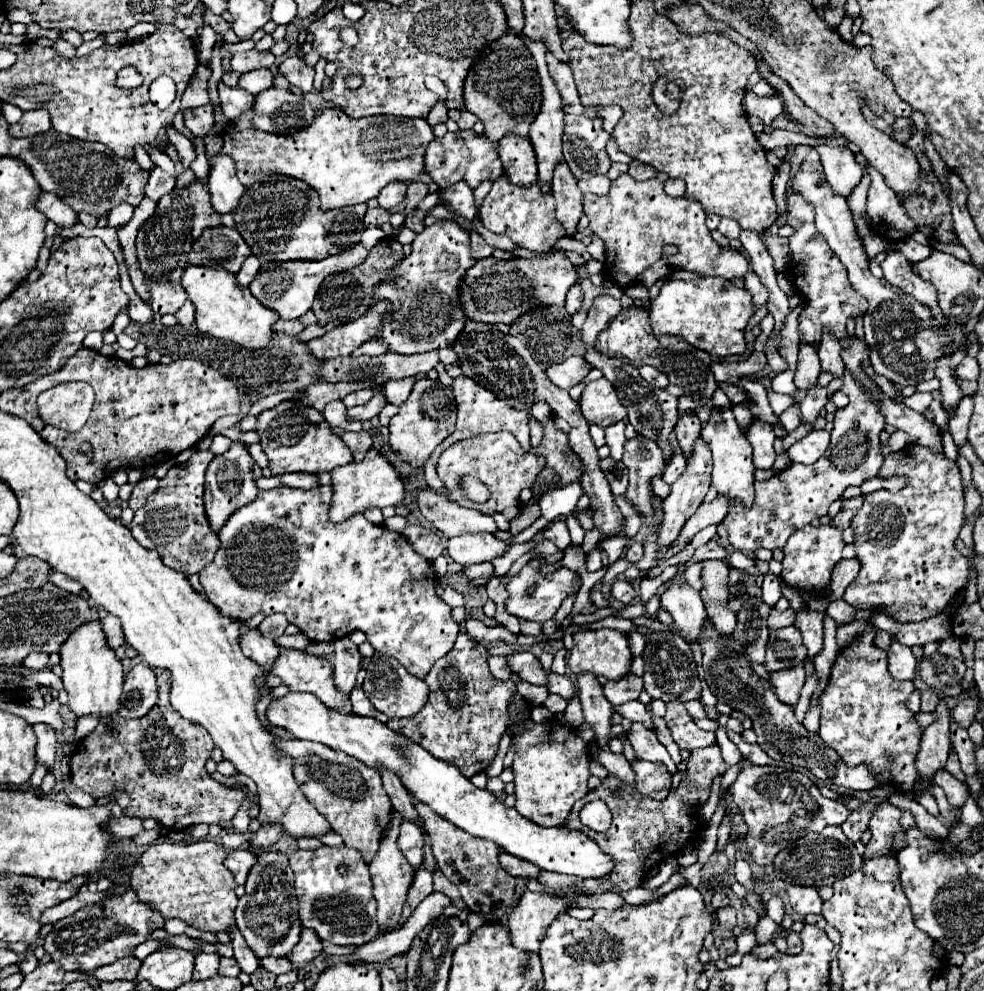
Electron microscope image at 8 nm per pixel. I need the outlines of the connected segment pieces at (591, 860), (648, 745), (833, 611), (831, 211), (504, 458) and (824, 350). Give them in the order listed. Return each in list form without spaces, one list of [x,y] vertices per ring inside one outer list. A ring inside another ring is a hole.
[[[289,693],[269,703],[267,719],[275,727],[289,729],[297,739],[323,743],[335,751],[343,751],[359,759],[367,767],[373,767],[373,769],[385,767],[393,771],[401,779],[409,795],[429,805],[431,811],[435,811],[443,819],[451,821],[453,825],[457,825],[459,829],[475,837],[497,843],[507,853],[519,859],[525,859],[537,865],[539,869],[557,871],[557,873],[565,873],[565,875],[573,875],[581,879],[589,879],[589,877],[599,879],[611,873],[611,869],[615,867],[615,863],[611,861],[611,855],[603,853],[599,845],[595,845],[595,841],[587,837],[583,831],[571,831],[565,825],[561,827],[535,825],[527,817],[519,815],[515,809],[505,807],[487,789],[477,789],[467,777],[459,773],[455,765],[435,759],[421,745],[417,745],[409,737],[403,737],[403,733],[389,729],[385,723],[373,717],[329,709],[311,693]]]
[[[633,723],[631,731],[629,731],[629,741],[631,741],[635,755],[639,759],[645,759],[645,761],[651,761],[651,763],[661,763],[661,765],[667,767],[667,771],[671,775],[677,773],[677,765],[673,763],[667,749],[659,743],[659,739],[655,737],[655,733],[651,729],[645,729],[643,725]]]
[[[839,599],[839,601],[831,601],[829,603],[827,615],[831,619],[835,619],[837,623],[849,623],[853,619],[853,615],[855,615],[855,609],[849,603],[845,603],[843,599]]]
[[[811,149],[807,159],[789,179],[789,191],[801,195],[815,209],[815,227],[827,239],[829,247],[837,253],[841,263],[849,273],[849,283],[855,291],[859,291],[867,301],[869,309],[863,317],[865,321],[865,341],[871,349],[871,367],[875,373],[887,377],[899,387],[917,385],[923,379],[931,379],[935,369],[935,357],[939,353],[953,353],[959,343],[967,345],[967,335],[963,335],[961,327],[953,323],[935,325],[931,321],[931,311],[925,305],[913,301],[911,295],[903,293],[899,287],[893,287],[887,281],[881,281],[871,275],[867,255],[859,237],[855,237],[855,223],[851,221],[851,211],[843,195],[835,195],[831,185],[823,177],[823,167],[819,161],[819,153]]]
[[[499,431],[499,433],[481,433],[481,435],[457,441],[451,447],[447,447],[443,451],[443,455],[439,457],[437,475],[445,483],[445,487],[449,489],[449,497],[455,503],[459,503],[463,507],[479,509],[481,513],[487,513],[487,515],[499,511],[507,519],[511,519],[511,517],[517,517],[521,513],[519,493],[525,487],[533,487],[533,483],[535,483],[539,471],[543,471],[543,467],[545,467],[543,457],[523,451],[511,433]],[[461,473],[473,473],[475,479],[481,479],[481,483],[485,483],[489,493],[491,493],[489,501],[475,503],[475,501],[467,499],[463,493],[463,487],[461,487]]]
[[[823,333],[823,341],[819,345],[819,359],[821,359],[821,369],[825,373],[831,373],[835,379],[843,377],[845,365],[841,361],[841,345],[839,341],[835,341],[835,337],[831,337],[831,333]]]

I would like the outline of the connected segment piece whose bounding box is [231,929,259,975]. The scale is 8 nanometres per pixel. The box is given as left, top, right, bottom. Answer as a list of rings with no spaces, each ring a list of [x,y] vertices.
[[[231,929],[231,945],[241,971],[247,975],[255,973],[259,969],[259,959],[255,957],[255,953],[251,953],[251,949],[247,949],[247,943],[243,941],[243,935],[239,933],[239,929]]]

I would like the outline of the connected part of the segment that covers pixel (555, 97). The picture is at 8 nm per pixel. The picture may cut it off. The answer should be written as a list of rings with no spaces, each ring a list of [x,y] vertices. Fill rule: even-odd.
[[[519,35],[525,43],[525,47],[531,51],[533,59],[537,61],[537,73],[539,73],[539,79],[541,79],[541,89],[543,89],[543,99],[541,99],[541,111],[539,115],[535,117],[535,121],[531,123],[531,129],[529,129],[529,137],[531,137],[531,143],[533,143],[533,149],[535,149],[535,155],[537,155],[537,165],[539,165],[539,181],[543,183],[543,189],[549,191],[549,183],[551,183],[551,173],[553,173],[553,167],[563,161],[563,155],[561,155],[561,135],[563,135],[563,107],[561,107],[561,95],[557,91],[557,85],[555,81],[551,79],[549,71],[547,71],[547,63],[545,63],[545,43],[543,41],[533,41],[525,35]]]

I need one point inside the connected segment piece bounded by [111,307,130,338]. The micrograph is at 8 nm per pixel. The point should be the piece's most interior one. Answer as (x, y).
(122, 320)

